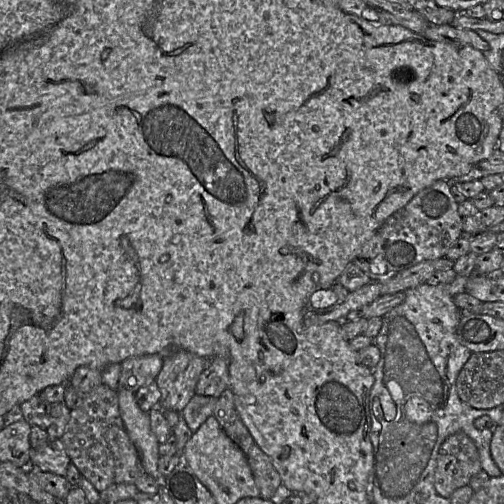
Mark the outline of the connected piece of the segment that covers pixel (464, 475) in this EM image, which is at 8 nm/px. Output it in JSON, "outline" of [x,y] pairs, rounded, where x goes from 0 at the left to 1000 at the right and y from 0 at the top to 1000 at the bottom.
{"outline":[[[919,857],[891,865],[873,885],[867,905],[861,940],[865,976],[881,988],[893,988],[905,970],[931,962],[933,950],[954,931],[950,897],[935,869]]]}

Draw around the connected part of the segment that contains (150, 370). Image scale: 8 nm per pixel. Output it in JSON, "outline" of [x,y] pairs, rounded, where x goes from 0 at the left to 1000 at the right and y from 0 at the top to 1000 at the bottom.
{"outline":[[[312,702],[260,708],[240,720],[234,768],[250,768],[262,778],[300,760],[317,740],[325,712]]]}

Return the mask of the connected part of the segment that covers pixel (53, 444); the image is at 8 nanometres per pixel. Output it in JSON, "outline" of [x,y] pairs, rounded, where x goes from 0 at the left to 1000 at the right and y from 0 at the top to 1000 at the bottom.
{"outline":[[[119,871],[95,875],[89,883],[69,893],[62,889],[58,925],[71,925],[81,935],[129,944],[139,919],[141,911]]]}

